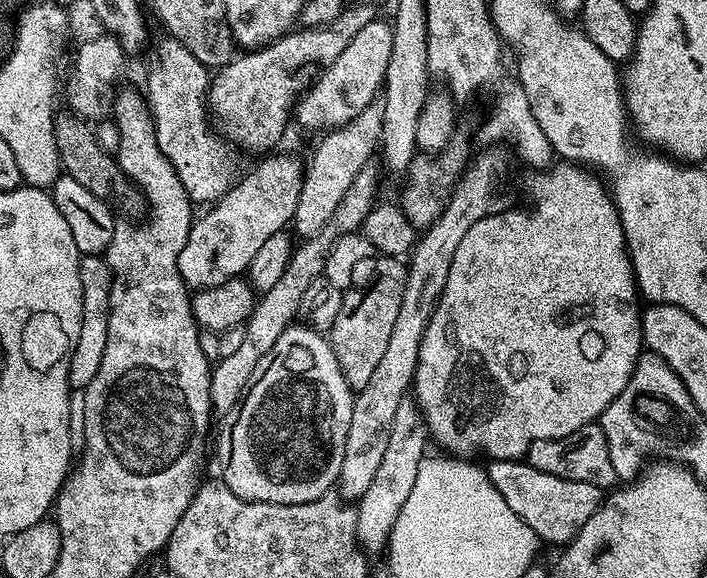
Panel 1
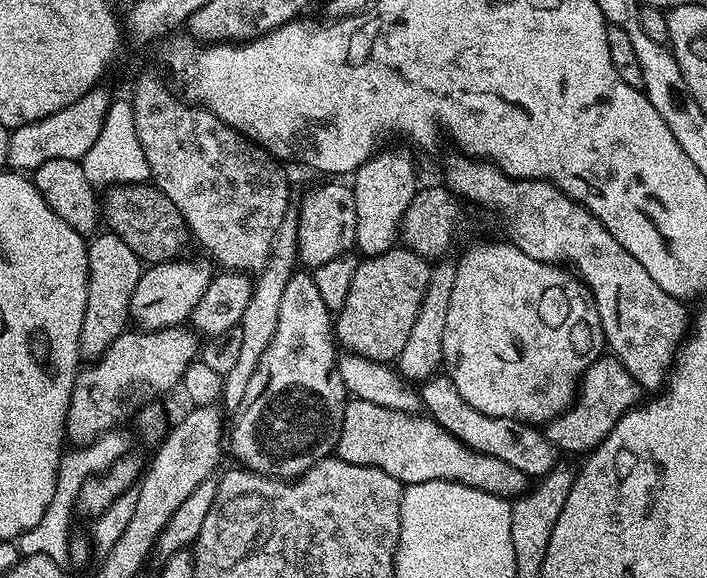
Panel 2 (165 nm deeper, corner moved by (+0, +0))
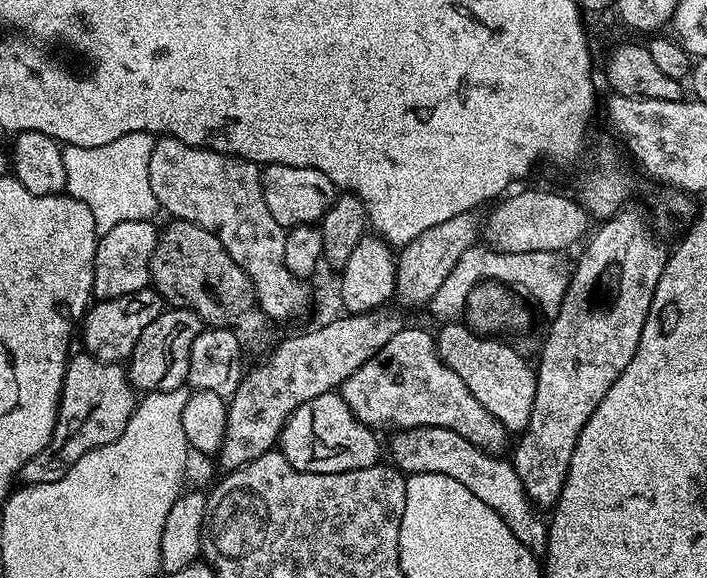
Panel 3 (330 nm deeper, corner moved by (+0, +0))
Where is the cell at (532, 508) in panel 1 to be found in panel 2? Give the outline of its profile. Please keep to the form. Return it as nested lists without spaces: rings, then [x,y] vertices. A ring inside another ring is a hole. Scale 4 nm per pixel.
[[[349,399],[344,406],[340,439],[334,449],[341,460],[370,466],[390,474],[401,485],[435,480],[454,480],[495,496],[515,498],[529,487],[529,477],[514,470],[510,462],[467,448],[454,434],[441,428],[437,420],[424,414],[409,414],[378,406],[374,402]]]

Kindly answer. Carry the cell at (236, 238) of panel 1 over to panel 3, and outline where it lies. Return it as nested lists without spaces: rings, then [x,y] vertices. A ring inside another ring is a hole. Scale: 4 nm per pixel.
[[[152,286],[138,290],[134,294],[126,294],[122,298],[93,303],[84,313],[82,321],[83,351],[106,364],[127,361],[138,338],[142,338],[142,330],[146,330],[146,326],[150,326],[150,322],[154,322],[154,318],[158,318],[158,314],[165,311],[165,308],[163,297]]]

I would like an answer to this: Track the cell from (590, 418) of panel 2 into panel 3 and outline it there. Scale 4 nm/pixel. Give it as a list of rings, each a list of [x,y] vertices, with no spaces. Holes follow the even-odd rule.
[[[444,322],[439,325],[440,330],[435,333],[436,352],[442,362],[470,386],[470,394],[502,422],[502,426],[509,433],[523,433],[528,426],[528,419],[534,406],[536,393],[536,370],[527,364],[508,344],[503,344],[500,338],[489,338],[484,334],[477,334],[467,323]]]

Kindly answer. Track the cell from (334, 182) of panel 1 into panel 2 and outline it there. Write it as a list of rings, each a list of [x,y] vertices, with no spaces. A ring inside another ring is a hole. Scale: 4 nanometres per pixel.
[[[289,214],[284,217],[282,225],[279,226],[275,234],[274,242],[271,246],[270,258],[267,259],[266,266],[255,277],[250,305],[246,306],[246,311],[239,322],[242,330],[241,351],[237,357],[237,363],[230,374],[224,377],[223,394],[220,402],[223,409],[228,412],[235,411],[241,405],[243,395],[246,394],[247,383],[257,369],[258,362],[261,361],[262,354],[265,353],[270,340],[277,330],[278,311],[282,304],[283,291],[289,282],[298,264],[297,250],[297,226],[299,221],[295,215]]]

